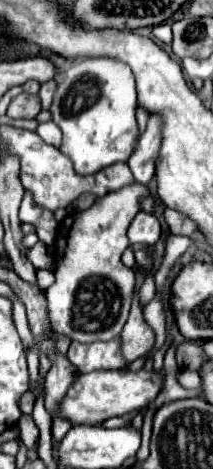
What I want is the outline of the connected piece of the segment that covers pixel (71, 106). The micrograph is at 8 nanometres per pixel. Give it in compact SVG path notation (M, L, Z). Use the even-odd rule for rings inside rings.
M103 56L73 62L73 66L59 78L51 114L53 122L63 132L59 150L71 158L75 172L95 174L105 166L129 160L139 138L135 106L135 76L127 64Z

